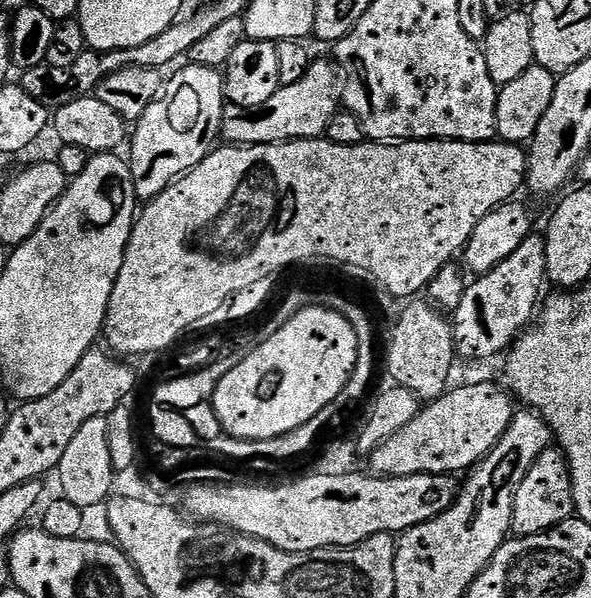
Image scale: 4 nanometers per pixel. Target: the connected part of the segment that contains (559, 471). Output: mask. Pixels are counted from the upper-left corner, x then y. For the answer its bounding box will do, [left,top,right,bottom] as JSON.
[511,449,575,537]

